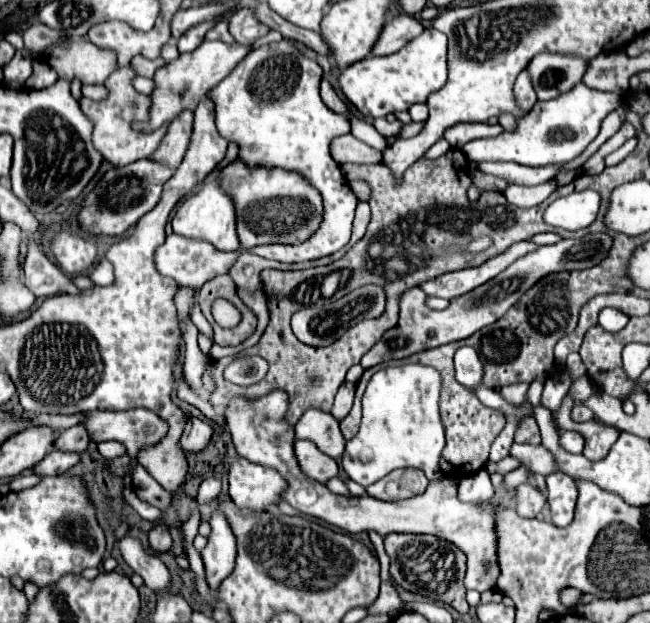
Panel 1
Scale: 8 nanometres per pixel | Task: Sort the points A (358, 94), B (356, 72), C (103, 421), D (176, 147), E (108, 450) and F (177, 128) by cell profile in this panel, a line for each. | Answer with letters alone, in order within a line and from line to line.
A B
C
D F
E

